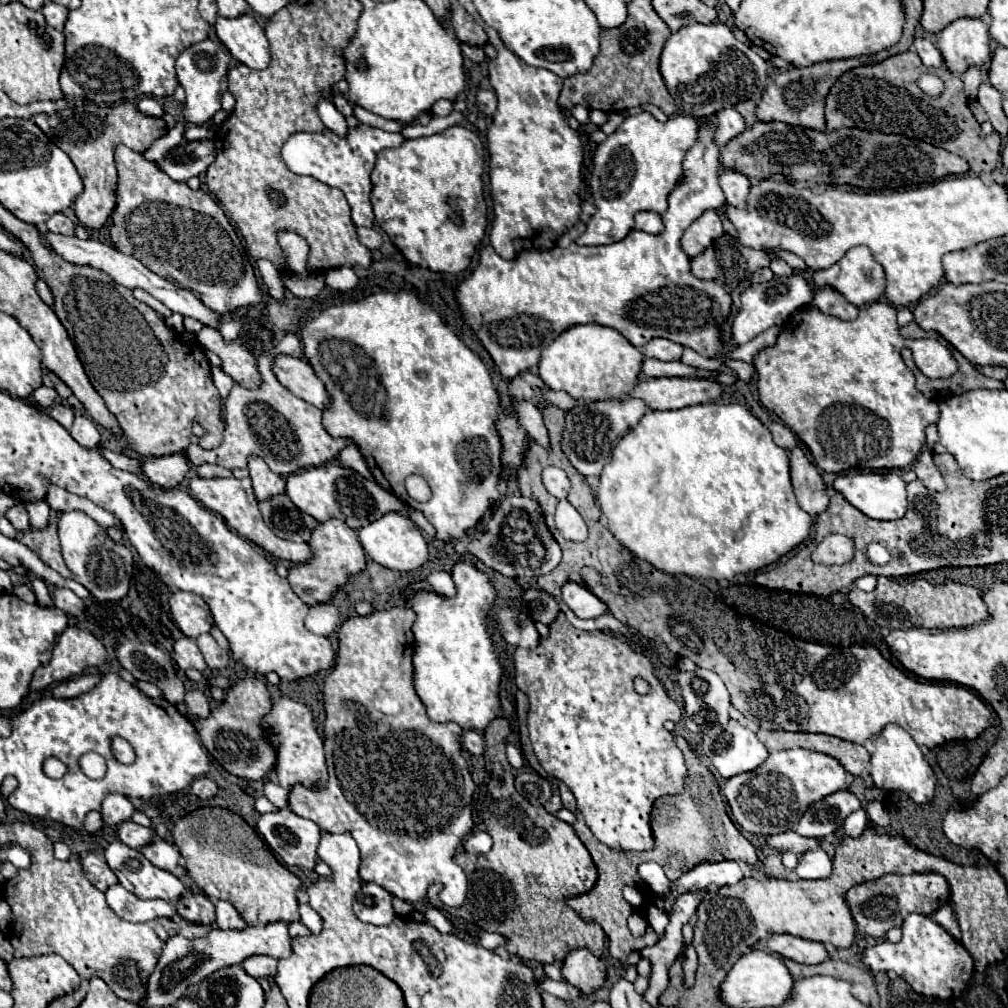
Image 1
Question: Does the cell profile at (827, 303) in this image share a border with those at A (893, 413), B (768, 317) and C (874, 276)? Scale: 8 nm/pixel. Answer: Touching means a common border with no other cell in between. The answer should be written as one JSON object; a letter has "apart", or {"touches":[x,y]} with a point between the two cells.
{"A":{"touches":[835,316]},"B":{"touches":[813,295]},"C":{"touches":[839,295]}}

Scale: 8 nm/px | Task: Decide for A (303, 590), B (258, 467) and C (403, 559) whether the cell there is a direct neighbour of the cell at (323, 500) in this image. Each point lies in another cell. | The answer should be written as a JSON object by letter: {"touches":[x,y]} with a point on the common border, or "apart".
{"A":{"touches":[340,520]},"B":{"touches":[285,484]},"C":{"touches":[403,515]}}

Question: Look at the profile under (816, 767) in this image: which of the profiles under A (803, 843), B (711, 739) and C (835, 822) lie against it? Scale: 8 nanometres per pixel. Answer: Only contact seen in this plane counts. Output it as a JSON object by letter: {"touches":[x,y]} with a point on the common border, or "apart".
{"A":{"touches":[779,832]},"B":{"touches":[749,770]},"C":{"touches":[816,802]}}

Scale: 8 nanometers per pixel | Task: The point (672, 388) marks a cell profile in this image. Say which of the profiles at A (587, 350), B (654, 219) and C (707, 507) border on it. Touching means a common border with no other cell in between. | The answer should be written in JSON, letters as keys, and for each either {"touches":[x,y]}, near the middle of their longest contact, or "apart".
{"A":{"touches":[633,388]},"B":"apart","C":{"touches":[685,406]}}

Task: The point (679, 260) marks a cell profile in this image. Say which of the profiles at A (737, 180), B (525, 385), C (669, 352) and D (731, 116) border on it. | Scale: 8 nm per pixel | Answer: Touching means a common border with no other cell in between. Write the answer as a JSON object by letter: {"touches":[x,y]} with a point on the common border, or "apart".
{"A":{"touches":[720,185]},"B":{"touches":[520,373]},"C":{"touches":[664,338]},"D":{"touches":[715,132]}}

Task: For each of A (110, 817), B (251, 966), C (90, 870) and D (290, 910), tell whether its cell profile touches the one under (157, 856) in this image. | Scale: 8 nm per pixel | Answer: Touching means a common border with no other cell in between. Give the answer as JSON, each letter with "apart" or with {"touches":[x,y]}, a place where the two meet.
{"A":"apart","B":"apart","C":"apart","D":{"touches":[178,849]}}

